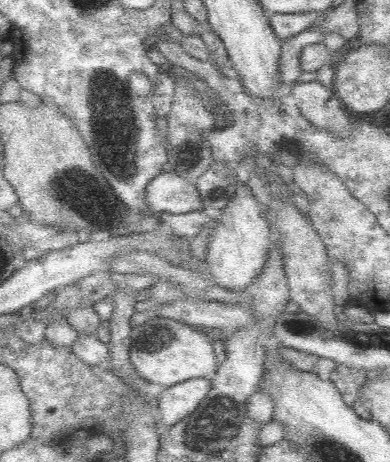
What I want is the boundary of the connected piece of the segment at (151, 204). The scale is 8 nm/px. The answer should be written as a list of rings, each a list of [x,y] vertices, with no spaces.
[[[160,172],[154,182],[148,184],[146,202],[154,218],[160,218],[160,214],[188,214],[204,208],[196,184],[188,184],[174,172]]]

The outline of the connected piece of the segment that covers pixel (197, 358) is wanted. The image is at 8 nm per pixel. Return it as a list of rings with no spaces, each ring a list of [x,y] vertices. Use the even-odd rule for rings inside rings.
[[[148,318],[148,322],[132,328],[132,342],[130,342],[130,362],[138,372],[138,378],[144,384],[160,384],[164,388],[192,380],[192,378],[206,378],[212,380],[218,362],[212,350],[212,336],[204,334],[202,328],[192,328],[182,322],[170,318]]]

